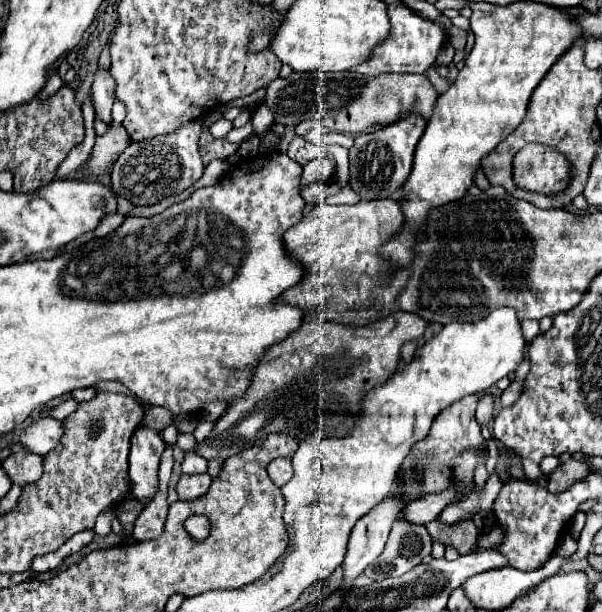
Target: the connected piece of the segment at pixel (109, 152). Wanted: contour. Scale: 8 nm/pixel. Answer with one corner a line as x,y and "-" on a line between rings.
117,123
109,125
109,131
101,137
97,137
95,147
91,157
85,163
85,173
105,173
113,161
125,151
125,147
129,145
129,135
125,131
125,127
117,127

